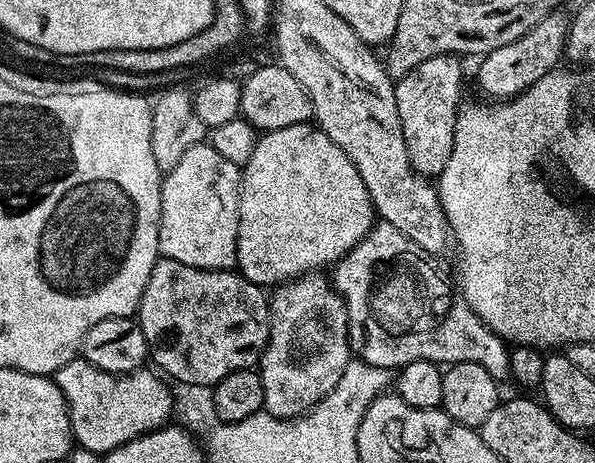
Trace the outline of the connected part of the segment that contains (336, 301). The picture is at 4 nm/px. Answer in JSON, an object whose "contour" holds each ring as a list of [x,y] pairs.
{"contour":[[[320,272],[303,273],[272,290],[269,303],[269,346],[263,351],[259,372],[263,383],[264,412],[276,417],[299,417],[309,412],[339,383],[339,375],[350,363],[349,320],[347,307],[341,294],[333,288],[330,278]]]}

